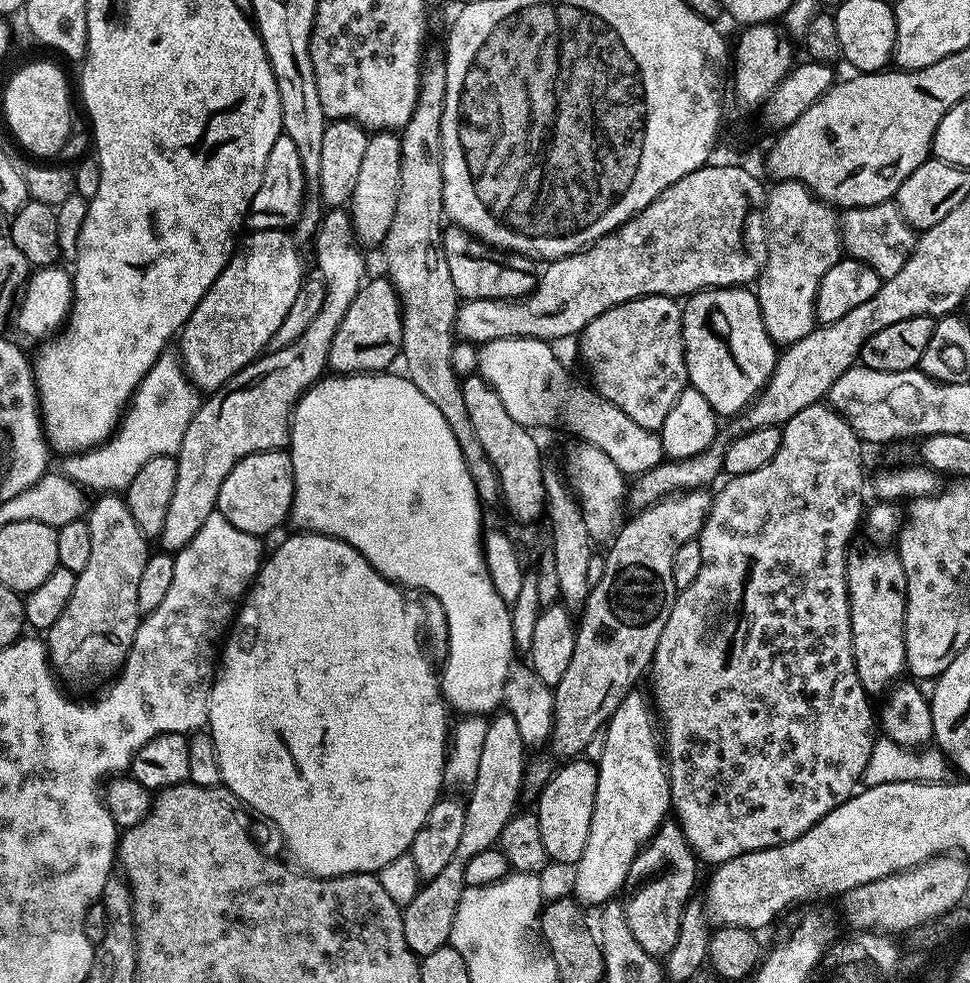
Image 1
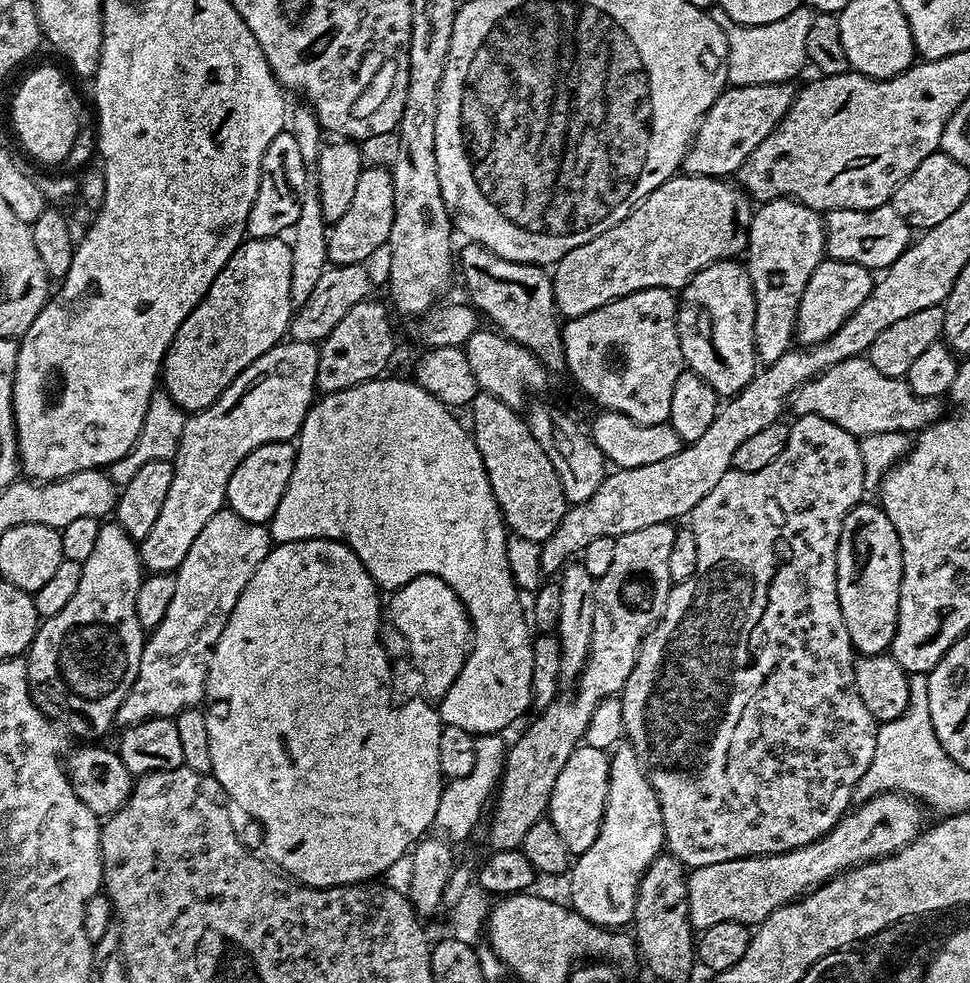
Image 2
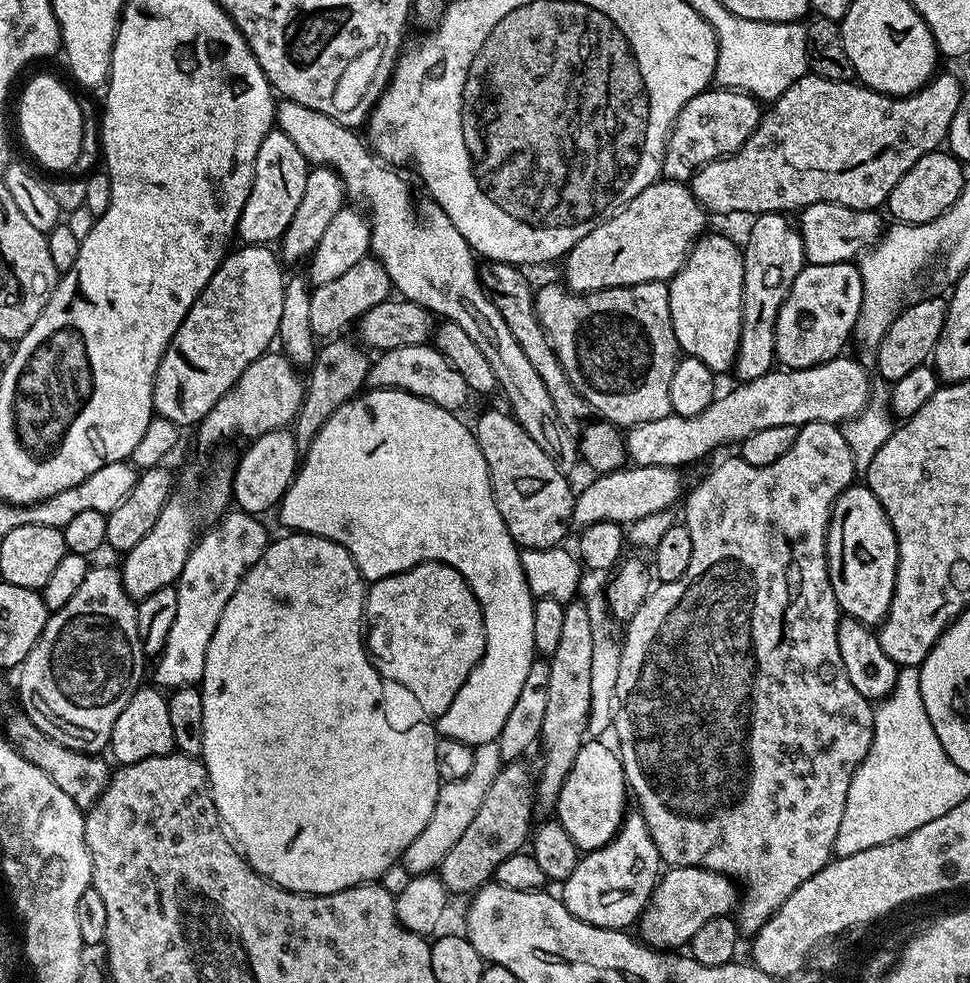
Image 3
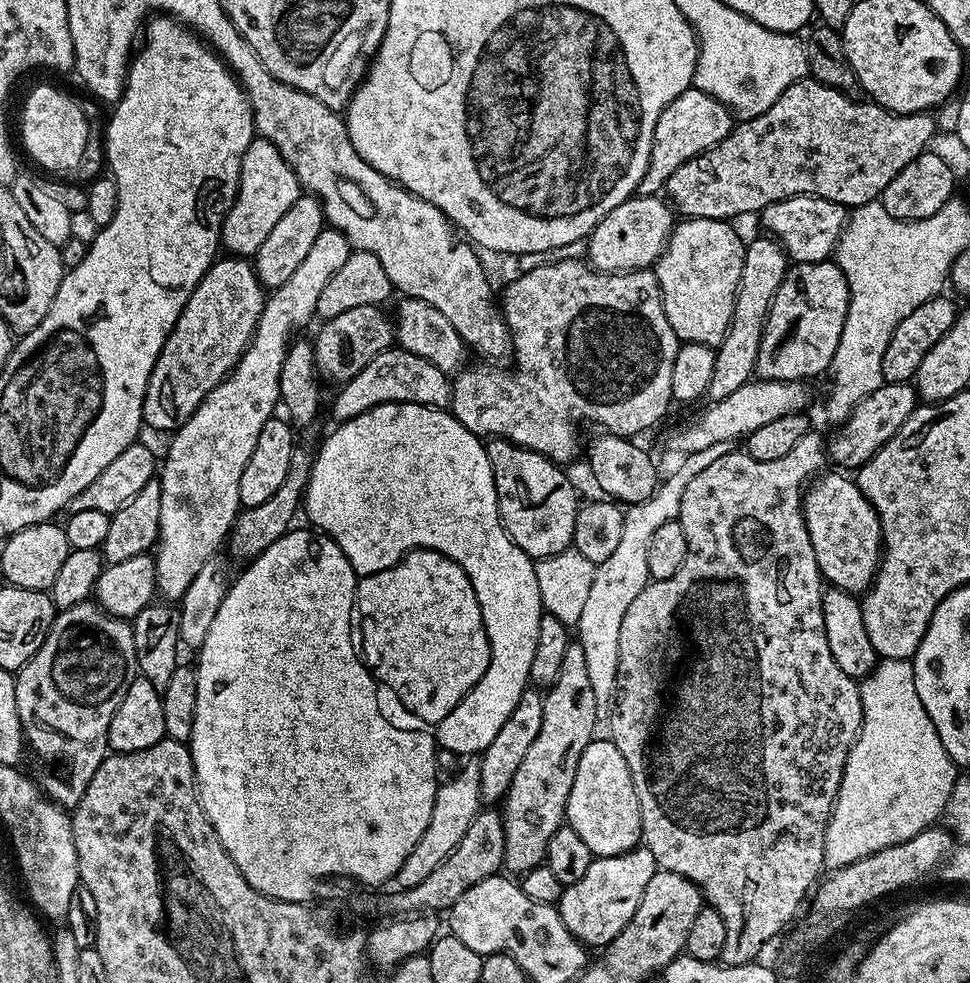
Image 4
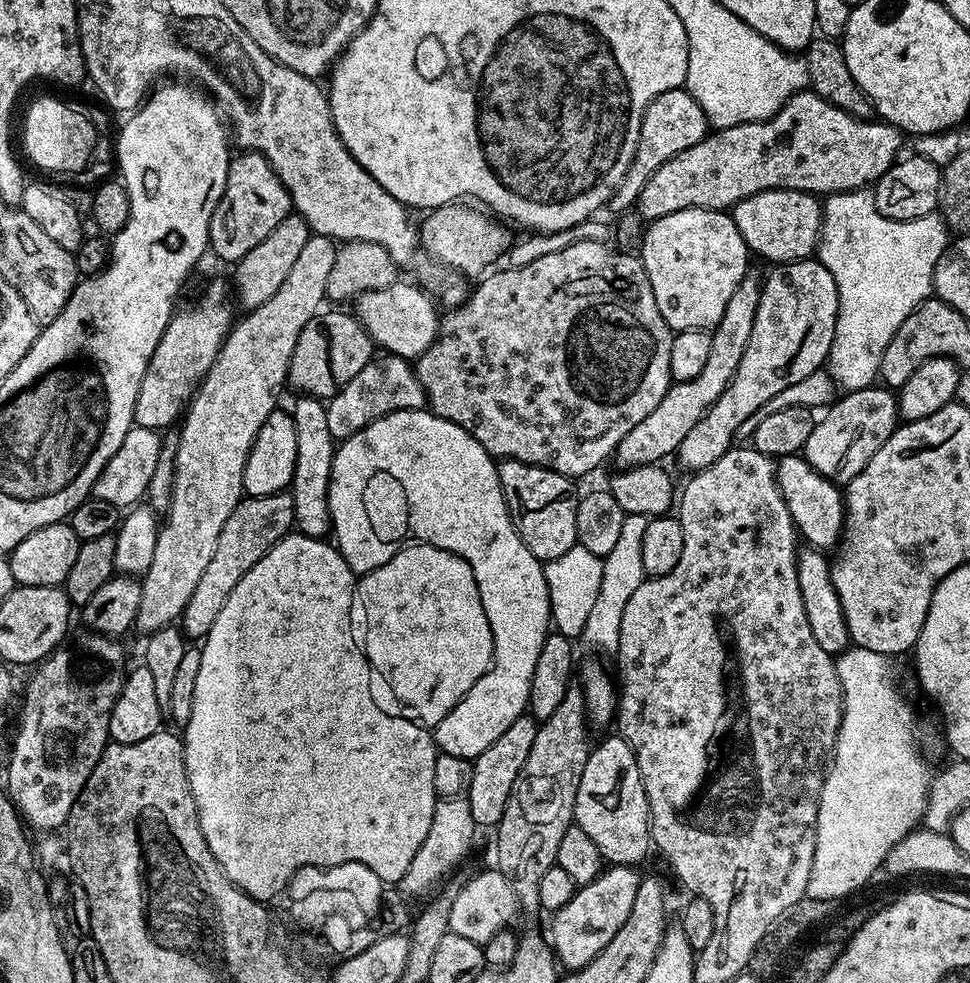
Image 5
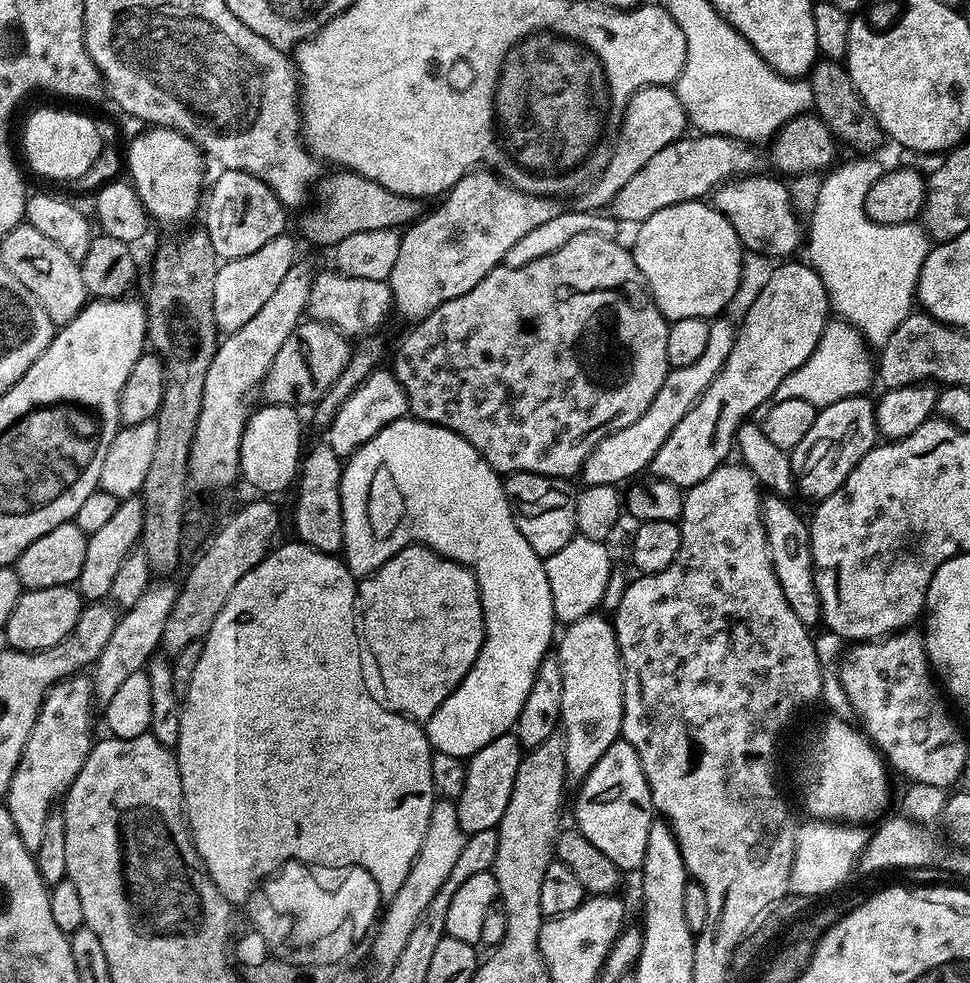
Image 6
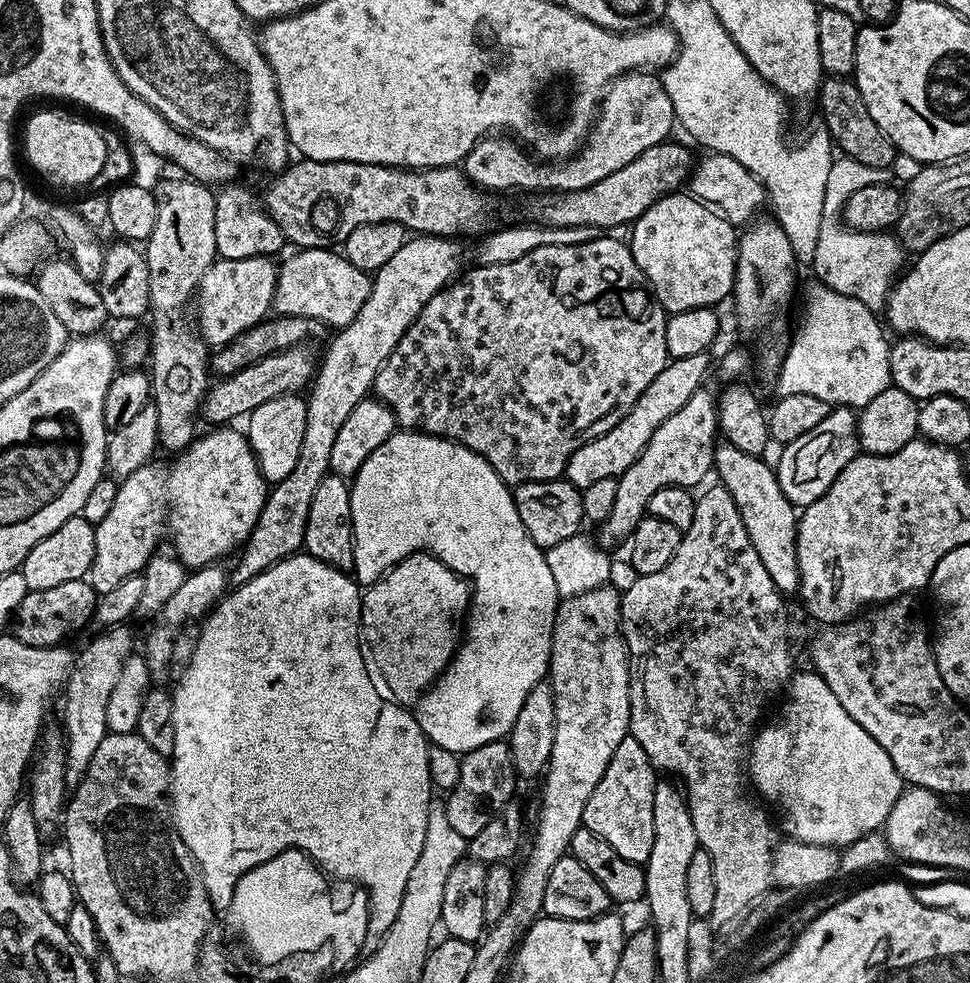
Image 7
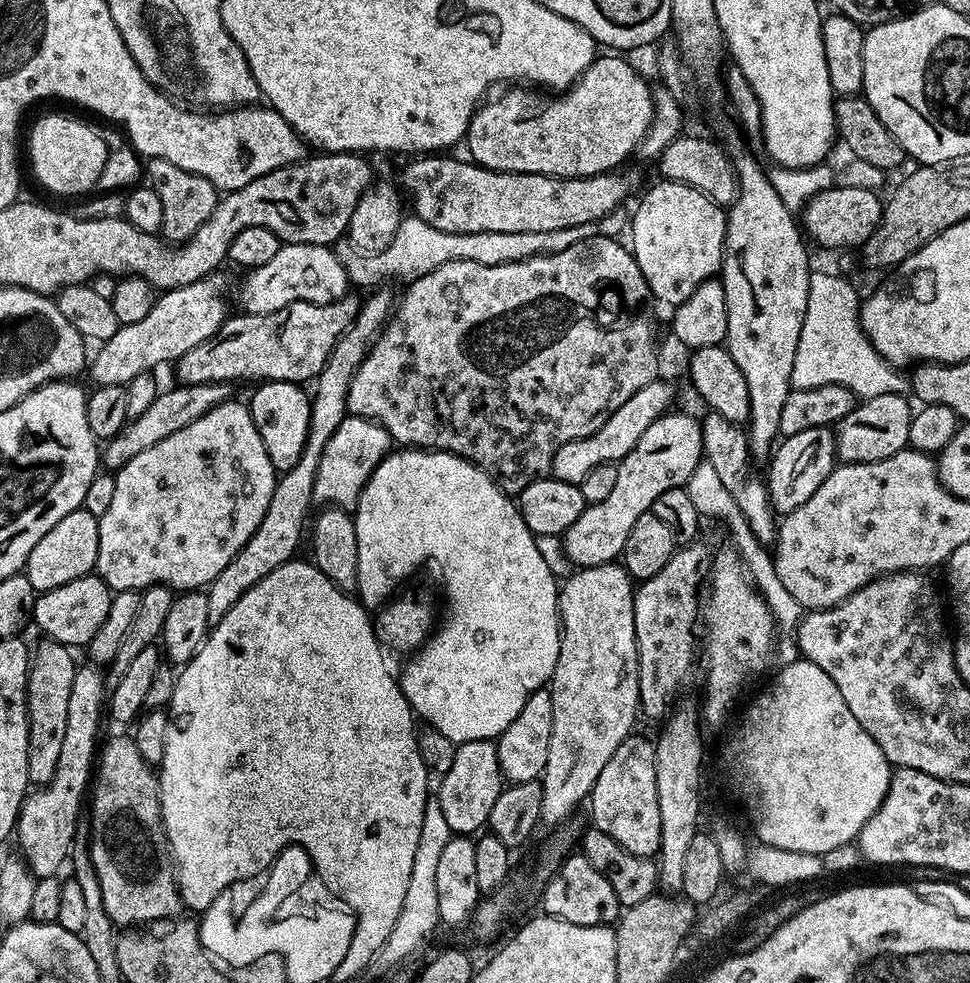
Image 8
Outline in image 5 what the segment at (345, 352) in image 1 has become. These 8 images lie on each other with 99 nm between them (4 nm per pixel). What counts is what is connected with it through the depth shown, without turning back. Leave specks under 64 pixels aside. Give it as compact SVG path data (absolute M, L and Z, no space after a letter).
M288 490L265 496L245 495L240 504L230 510L230 518L226 518L226 526L222 526L222 534L218 534L214 555L210 557L206 571L202 574L194 594L190 594L190 602L186 602L186 610L178 621L189 641L200 642L207 637L208 631L214 626L214 618L218 618L222 606L226 606L226 598L230 598L230 590L234 590L234 586L238 586L238 582L246 578L249 570L283 536L293 531L295 523L294 498Z

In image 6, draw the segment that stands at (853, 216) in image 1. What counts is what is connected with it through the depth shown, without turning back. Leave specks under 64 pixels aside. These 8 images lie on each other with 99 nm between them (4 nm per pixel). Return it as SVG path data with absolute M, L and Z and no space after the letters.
M749 174L738 176L719 184L715 192L711 193L710 203L717 208L727 220L734 226L740 243L749 253L761 252L764 256L780 256L776 258L788 258L796 247L801 247L806 232L800 229L801 217L792 204L792 196L789 185L782 182L775 175L760 176L761 174Z

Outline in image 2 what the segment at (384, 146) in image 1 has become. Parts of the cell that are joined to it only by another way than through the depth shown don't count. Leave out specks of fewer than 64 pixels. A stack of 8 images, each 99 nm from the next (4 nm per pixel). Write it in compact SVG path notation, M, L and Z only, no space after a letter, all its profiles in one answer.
M387 167L368 168L361 171L358 178L358 190L354 190L354 199L350 210L342 214L331 225L328 234L328 259L333 265L364 264L388 243L390 226L394 222L394 190L392 174Z

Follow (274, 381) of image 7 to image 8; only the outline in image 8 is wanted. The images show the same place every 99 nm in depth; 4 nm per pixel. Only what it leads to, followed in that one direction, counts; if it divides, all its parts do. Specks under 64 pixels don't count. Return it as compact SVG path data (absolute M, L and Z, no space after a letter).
M180 384L173 392L161 391L154 398L154 402L150 402L150 406L142 410L142 414L131 417L123 430L103 445L103 467L108 470L118 470L123 464L130 462L134 454L150 450L150 446L174 434L174 430L182 430L182 426L188 426L190 422L194 422L194 418L202 418L202 414L206 414L214 406L229 400L233 395L232 390L234 390L232 384Z

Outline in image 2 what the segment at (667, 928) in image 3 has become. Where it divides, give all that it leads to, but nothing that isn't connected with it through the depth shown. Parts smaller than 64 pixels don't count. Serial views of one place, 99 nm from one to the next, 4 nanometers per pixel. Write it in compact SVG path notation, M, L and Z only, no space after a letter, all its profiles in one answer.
M877 791L871 799L853 807L822 838L813 844L795 848L773 856L747 856L730 862L714 862L710 866L691 869L688 878L688 920L693 929L703 930L710 926L718 926L718 922L738 922L749 926L757 926L764 919L784 904L799 900L813 889L833 880L841 872L855 868L869 860L877 860L894 852L903 850L913 839L920 835L925 827L925 809L913 797L903 792Z

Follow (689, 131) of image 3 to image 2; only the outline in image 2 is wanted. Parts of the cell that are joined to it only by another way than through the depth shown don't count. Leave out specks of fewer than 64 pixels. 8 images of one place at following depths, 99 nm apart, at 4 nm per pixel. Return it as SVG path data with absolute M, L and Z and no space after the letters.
M791 83L728 86L705 114L684 155L683 171L689 176L728 178L739 173L741 166L754 154L754 146L762 142L782 122L796 99L797 89Z

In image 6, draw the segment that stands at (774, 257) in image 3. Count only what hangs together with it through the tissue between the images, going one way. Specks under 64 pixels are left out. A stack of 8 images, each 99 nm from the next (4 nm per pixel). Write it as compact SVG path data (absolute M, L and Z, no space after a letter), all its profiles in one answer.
M716 318L711 321L710 338L706 341L706 350L691 366L682 366L669 371L667 378L662 382L662 390L654 394L654 402L646 406L646 414L642 414L642 418L602 438L602 442L598 442L594 450L590 450L582 469L585 485L610 486L615 484L620 486L625 482L635 481L641 475L639 472L643 468L644 471L651 469L654 454L658 454L662 442L670 438L670 430L674 430L674 426L678 426L678 422L686 418L686 414L695 406L698 398L702 398L710 382L718 378L722 366L726 366L726 358L730 358L730 349L734 346L737 325L724 319Z

